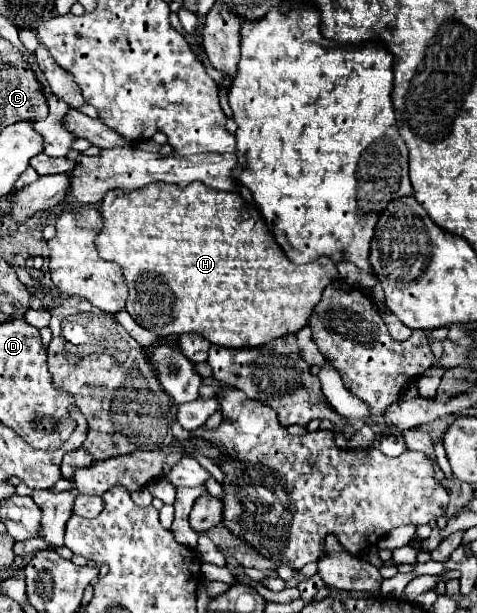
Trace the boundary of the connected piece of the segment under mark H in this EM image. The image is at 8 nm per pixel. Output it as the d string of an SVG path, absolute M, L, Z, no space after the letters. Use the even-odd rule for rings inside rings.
M194 181L186 187L178 187L178 185L168 185L168 183L154 183L142 189L134 189L130 193L124 193L122 189L112 189L110 193L106 193L106 197L102 199L102 217L104 217L104 229L102 233L96 237L96 245L100 251L100 257L104 257L106 261L116 261L122 271L124 277L128 281L128 301L126 301L126 311L134 317L134 321L138 325L142 325L144 329L160 335L160 337L168 337L168 335L182 335L182 333L198 333L202 337L206 337L210 343L214 345L222 345L222 347L234 347L234 349L242 349L242 347L258 347L264 343L270 343L272 339L286 335L286 333L298 333L310 319L314 307L318 305L322 291L326 285L330 285L332 281L336 281L340 277L336 263L330 257L320 257L316 261L304 265L294 265L292 261L288 261L286 253L280 249L280 245L276 243L274 235L270 233L264 217L246 205L246 201L242 199L240 193L230 193L230 191L218 191L218 189L210 189L208 185Z

